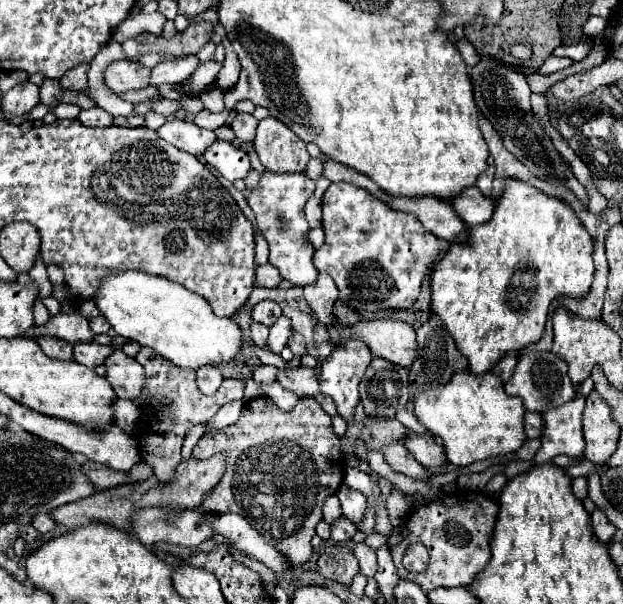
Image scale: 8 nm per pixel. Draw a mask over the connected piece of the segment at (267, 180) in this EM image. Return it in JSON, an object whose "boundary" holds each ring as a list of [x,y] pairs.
{"boundary":[[[265,172],[265,174],[261,174],[259,188],[255,188],[247,198],[251,210],[255,212],[257,226],[261,230],[261,234],[265,236],[265,240],[269,242],[269,264],[279,270],[283,280],[289,280],[293,286],[299,286],[299,288],[315,284],[317,274],[319,274],[313,266],[313,252],[315,250],[307,238],[309,224],[305,220],[305,202],[313,194],[313,190],[315,190],[315,182],[311,178],[307,178],[305,174],[271,174],[271,172]]]}

